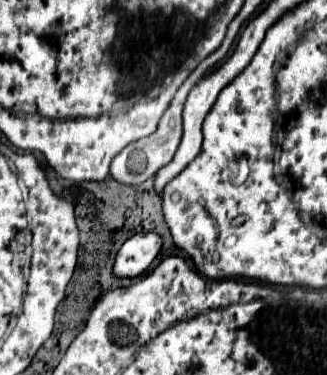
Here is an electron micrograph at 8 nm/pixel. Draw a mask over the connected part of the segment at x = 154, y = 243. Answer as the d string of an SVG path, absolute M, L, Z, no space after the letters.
M135 234L117 252L113 264L115 278L137 278L141 276L161 250L161 236L157 234Z

